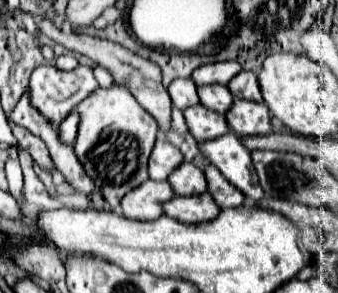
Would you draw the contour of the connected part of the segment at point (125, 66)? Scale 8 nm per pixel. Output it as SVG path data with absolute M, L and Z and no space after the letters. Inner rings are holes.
M41 20L41 34L45 34L47 38L51 38L53 42L65 46L67 50L75 50L79 54L85 54L87 58L91 58L99 66L107 68L113 74L115 82L121 84L121 86L125 86L135 96L135 100L141 104L141 108L145 108L157 120L157 124L161 126L161 130L169 128L169 124L171 124L171 100L169 100L167 90L161 84L161 70L159 70L159 66L155 62L145 60L145 58L129 52L127 48L123 48L123 46L119 46L115 42L109 42L109 40L91 38L91 36L75 34L75 32L67 32L65 34L59 28L55 28L55 24L51 20Z

